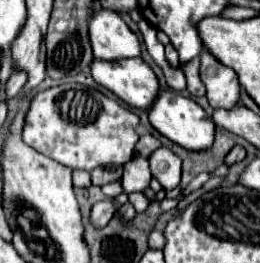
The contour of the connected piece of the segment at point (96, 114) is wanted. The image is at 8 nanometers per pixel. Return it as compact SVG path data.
M68 83L68 89L52 87L34 95L26 111L22 139L32 149L58 163L64 163L72 169L92 171L98 165L116 167L132 159L134 145L138 141L136 125L138 115L128 107L108 99L96 89Z

